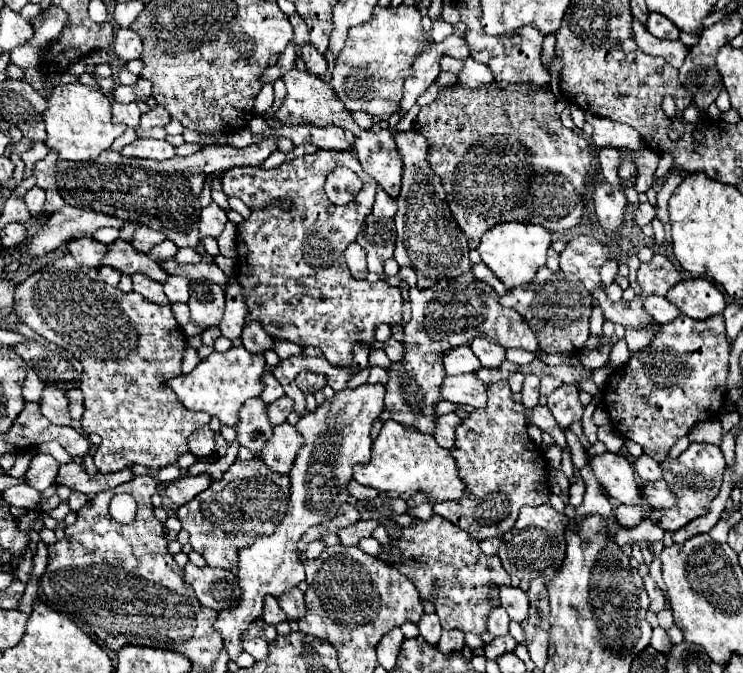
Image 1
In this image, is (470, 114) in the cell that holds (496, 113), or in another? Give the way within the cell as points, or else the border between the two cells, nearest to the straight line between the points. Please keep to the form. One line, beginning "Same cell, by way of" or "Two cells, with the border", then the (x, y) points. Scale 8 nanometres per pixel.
Same cell, by way of (481, 108)

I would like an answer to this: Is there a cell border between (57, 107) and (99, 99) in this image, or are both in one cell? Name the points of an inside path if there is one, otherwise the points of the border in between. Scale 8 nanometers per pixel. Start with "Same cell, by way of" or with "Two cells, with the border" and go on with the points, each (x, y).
Same cell, by way of (58, 108)

